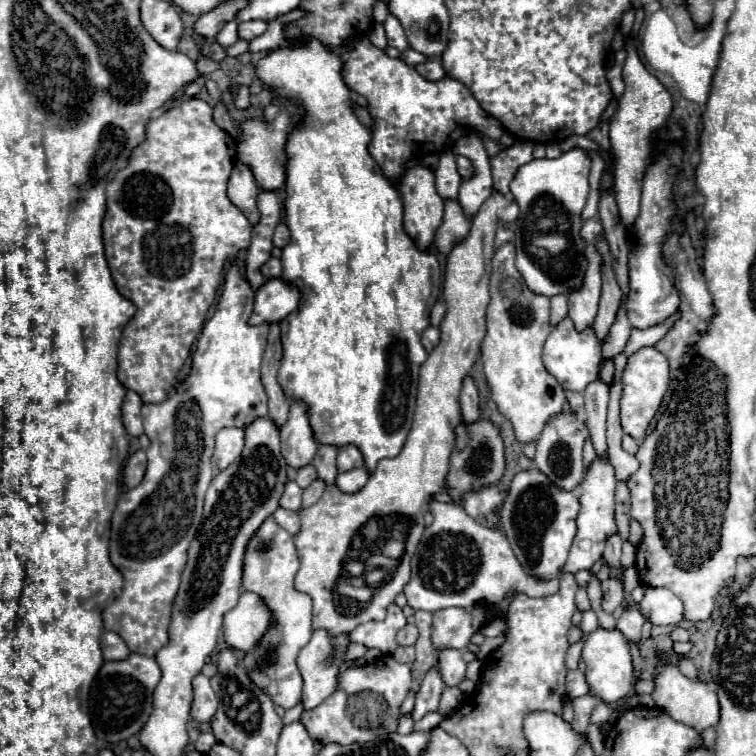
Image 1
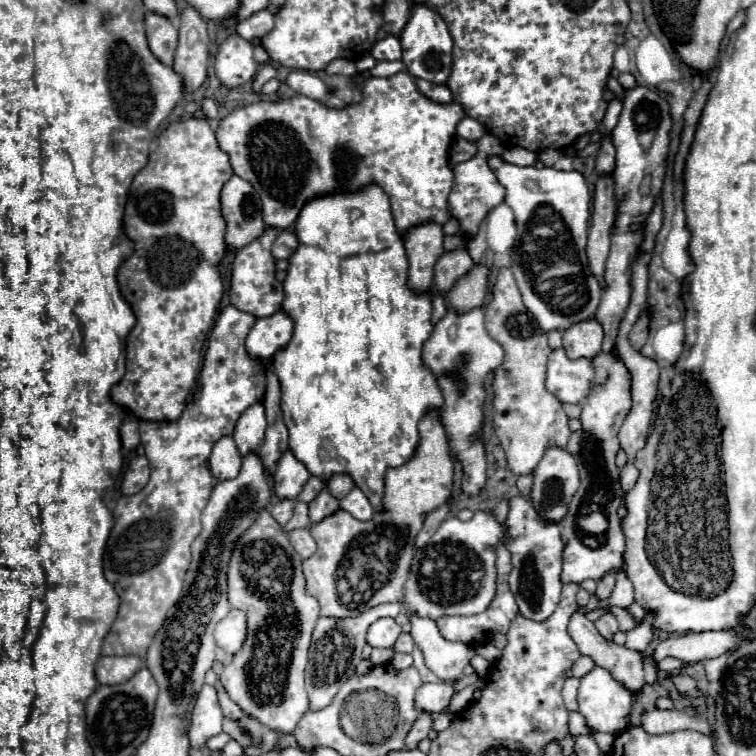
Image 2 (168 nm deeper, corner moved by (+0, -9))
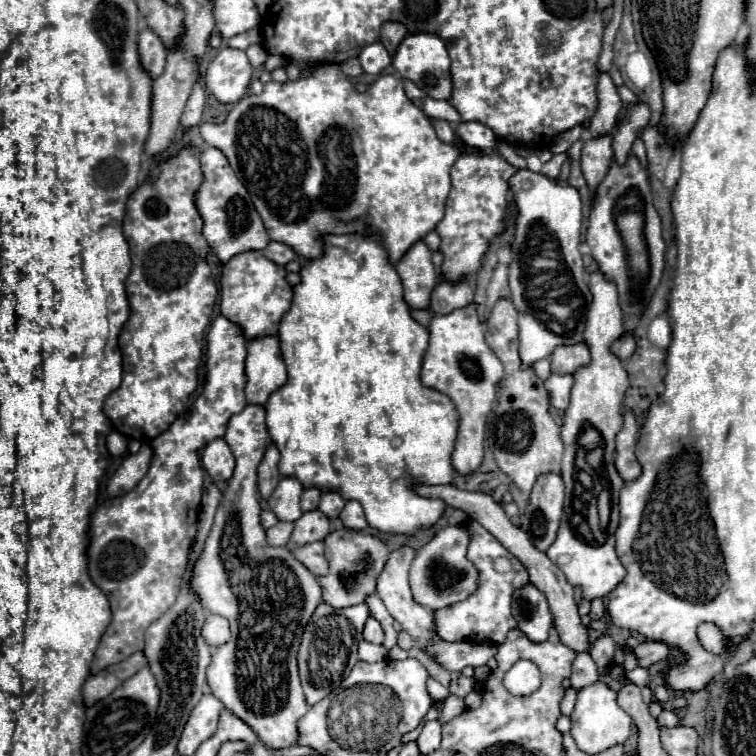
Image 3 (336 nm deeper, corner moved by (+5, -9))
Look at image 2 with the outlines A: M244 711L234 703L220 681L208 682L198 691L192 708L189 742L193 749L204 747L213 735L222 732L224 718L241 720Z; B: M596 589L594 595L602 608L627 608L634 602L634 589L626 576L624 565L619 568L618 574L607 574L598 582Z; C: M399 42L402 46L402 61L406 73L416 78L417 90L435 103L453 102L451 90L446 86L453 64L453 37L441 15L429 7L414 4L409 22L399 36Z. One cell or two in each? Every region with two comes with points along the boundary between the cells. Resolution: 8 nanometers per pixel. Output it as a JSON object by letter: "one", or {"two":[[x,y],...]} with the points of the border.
{"A":{"two":[[213,683],[217,694],[217,702],[224,717]]},"B":{"two":[[616,574],[615,584],[610,595],[599,602]]},"C":{"two":[[416,78],[424,78],[429,82],[445,85]]}}

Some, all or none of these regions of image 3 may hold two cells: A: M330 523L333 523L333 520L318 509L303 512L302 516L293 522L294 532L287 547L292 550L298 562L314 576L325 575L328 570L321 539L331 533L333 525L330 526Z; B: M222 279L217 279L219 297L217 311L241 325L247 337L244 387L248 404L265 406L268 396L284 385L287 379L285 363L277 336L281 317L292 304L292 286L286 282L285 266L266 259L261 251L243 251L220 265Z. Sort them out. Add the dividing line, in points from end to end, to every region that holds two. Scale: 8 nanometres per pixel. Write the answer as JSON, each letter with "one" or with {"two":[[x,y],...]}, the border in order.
{"A":{"two":[[321,540],[305,542],[302,545],[297,545],[292,550]]},"B":{"two":[[276,335],[264,334],[247,340]]}}

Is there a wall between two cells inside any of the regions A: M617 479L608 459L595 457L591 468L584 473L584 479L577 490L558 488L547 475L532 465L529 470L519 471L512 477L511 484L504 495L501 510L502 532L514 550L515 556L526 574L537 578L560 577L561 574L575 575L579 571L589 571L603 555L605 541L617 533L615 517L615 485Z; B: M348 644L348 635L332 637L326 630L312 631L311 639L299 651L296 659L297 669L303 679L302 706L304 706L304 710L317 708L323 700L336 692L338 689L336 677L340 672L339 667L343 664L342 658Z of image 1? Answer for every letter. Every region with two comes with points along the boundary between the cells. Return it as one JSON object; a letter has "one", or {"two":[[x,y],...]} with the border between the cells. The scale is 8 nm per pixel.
{"A":{"two":[[577,490],[580,507],[575,520],[576,531],[566,559],[559,568],[561,573]]},"B":"one"}

